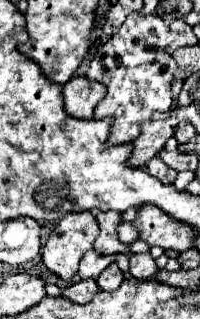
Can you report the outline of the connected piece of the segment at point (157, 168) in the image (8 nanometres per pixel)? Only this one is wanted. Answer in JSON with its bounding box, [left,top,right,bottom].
[144,157,176,183]

